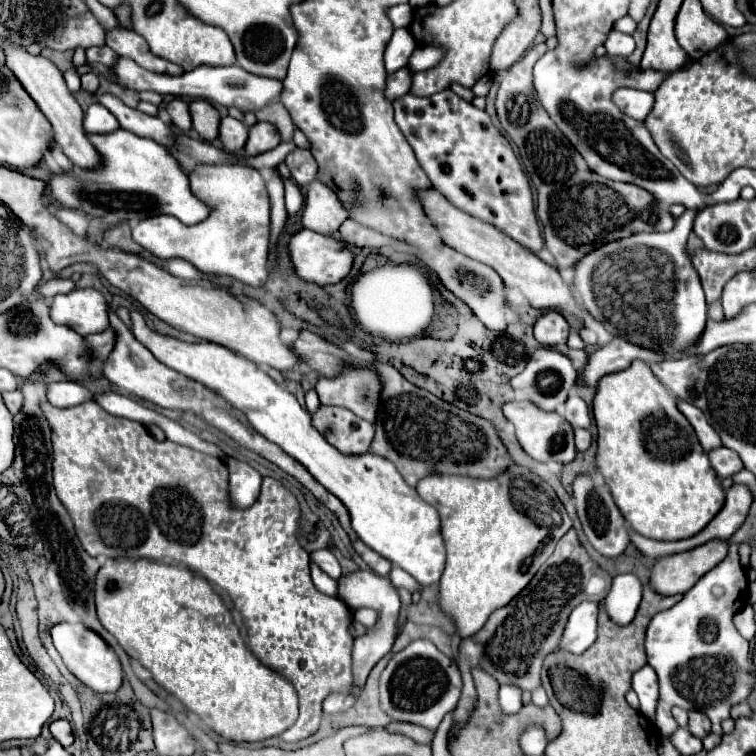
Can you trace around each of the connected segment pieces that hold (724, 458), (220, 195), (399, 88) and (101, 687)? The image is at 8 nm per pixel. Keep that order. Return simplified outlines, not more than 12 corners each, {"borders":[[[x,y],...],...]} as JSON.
{"borders":[[[727,447],[709,451],[721,479],[743,467],[739,455]],[[199,165],[197,225],[143,219],[159,259],[251,287],[267,281],[269,195],[247,165]],[[409,67],[387,77],[387,99],[403,97],[411,89]],[[57,623],[53,645],[97,693],[123,683],[115,651],[83,623]]]}

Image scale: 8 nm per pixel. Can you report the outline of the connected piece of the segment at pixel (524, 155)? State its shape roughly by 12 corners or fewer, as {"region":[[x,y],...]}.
{"region":[[533,45],[495,71],[501,127],[557,267],[671,231],[649,191],[595,175],[541,107]]}

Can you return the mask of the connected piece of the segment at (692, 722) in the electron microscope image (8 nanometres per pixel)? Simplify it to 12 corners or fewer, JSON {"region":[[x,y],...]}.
{"region":[[699,711],[689,713],[689,731],[703,739],[711,721]]}

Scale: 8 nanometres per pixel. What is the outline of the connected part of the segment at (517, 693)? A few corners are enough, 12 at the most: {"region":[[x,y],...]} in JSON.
{"region":[[501,685],[499,703],[503,713],[519,713],[521,689]]}

